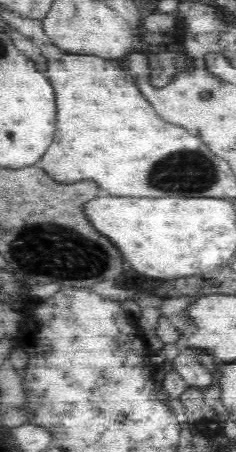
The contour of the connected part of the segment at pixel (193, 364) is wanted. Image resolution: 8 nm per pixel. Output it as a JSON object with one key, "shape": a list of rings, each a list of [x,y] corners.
{"shape":[[[182,348],[171,365],[190,387],[206,387],[214,382],[214,375],[210,375],[208,368],[200,362],[195,348]]]}

